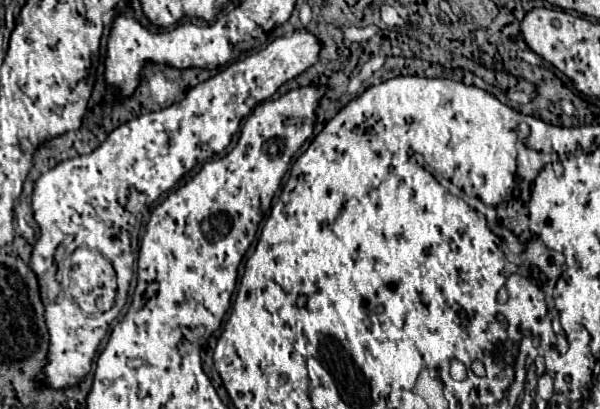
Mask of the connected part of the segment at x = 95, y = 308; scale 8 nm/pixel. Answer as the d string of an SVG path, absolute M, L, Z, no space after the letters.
M307 31L279 37L263 51L235 61L215 77L195 85L183 101L123 123L117 131L109 133L109 139L97 151L81 155L81 159L69 159L69 163L59 163L53 171L39 177L33 189L33 213L41 227L41 237L31 255L31 269L39 281L51 335L45 367L47 385L53 389L77 385L89 373L93 355L107 335L109 323L127 301L141 227L141 219L137 217L131 225L125 211L129 187L175 187L197 163L221 153L231 143L241 119L255 105L269 99L285 81L309 69L317 61L319 49L317 37Z

